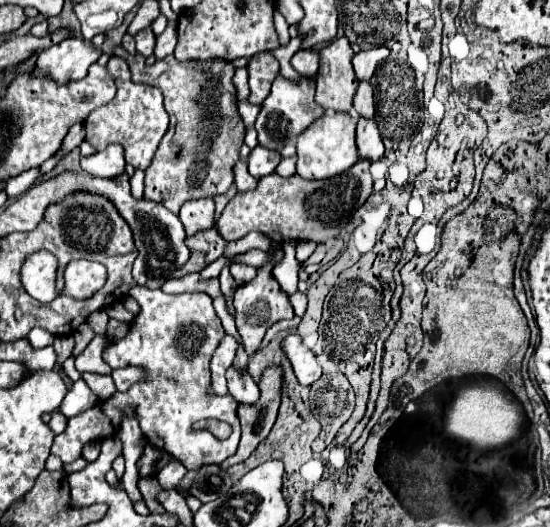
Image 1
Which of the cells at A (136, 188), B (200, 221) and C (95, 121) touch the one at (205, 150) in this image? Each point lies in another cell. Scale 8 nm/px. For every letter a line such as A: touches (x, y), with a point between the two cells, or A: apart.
A: touches (143, 184)
B: touches (194, 199)
C: touches (143, 82)

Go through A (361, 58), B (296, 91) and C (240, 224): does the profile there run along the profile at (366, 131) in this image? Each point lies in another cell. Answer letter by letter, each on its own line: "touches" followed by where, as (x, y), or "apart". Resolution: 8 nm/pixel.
A: apart
B: apart
C: touches (366, 159)

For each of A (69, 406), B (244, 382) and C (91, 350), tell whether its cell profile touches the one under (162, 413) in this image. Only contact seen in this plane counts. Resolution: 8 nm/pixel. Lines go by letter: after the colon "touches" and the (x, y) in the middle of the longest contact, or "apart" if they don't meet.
A: touches (84, 411)
B: touches (233, 398)
C: touches (105, 361)

